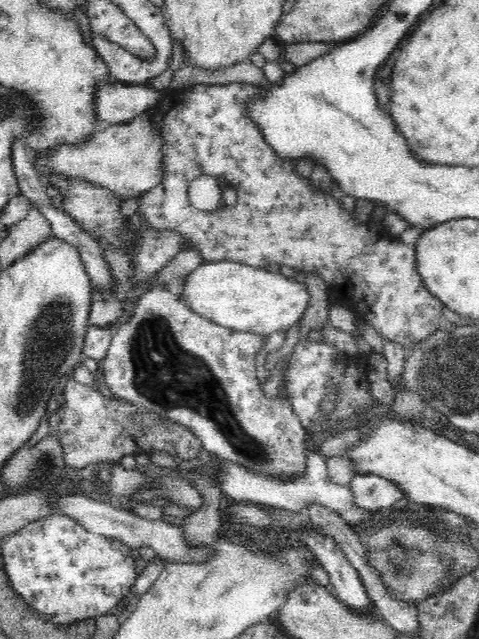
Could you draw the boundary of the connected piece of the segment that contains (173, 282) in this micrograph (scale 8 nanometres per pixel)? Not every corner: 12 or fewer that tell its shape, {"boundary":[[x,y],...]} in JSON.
{"boundary":[[184,249],[158,272],[154,284],[172,294],[184,292],[187,275],[203,261],[198,250]]}

